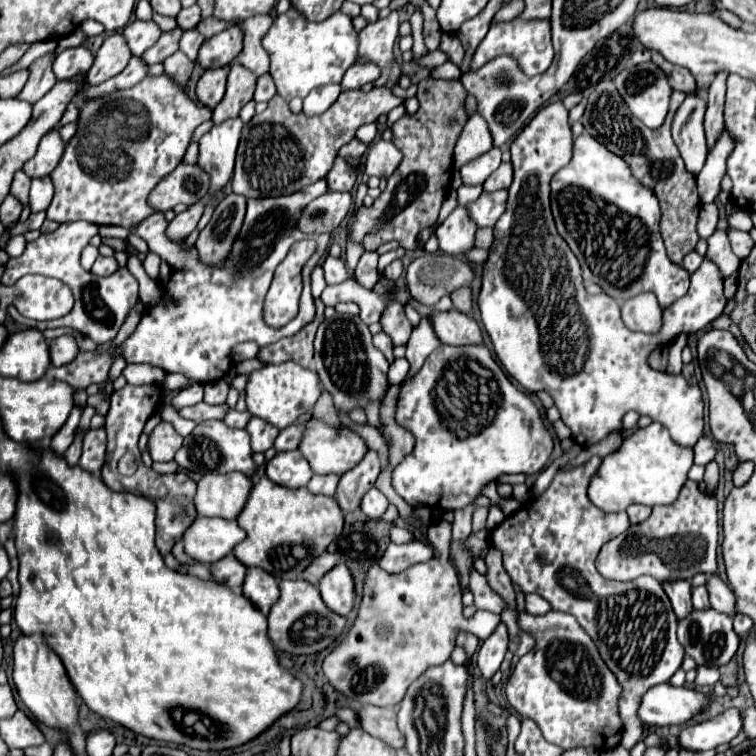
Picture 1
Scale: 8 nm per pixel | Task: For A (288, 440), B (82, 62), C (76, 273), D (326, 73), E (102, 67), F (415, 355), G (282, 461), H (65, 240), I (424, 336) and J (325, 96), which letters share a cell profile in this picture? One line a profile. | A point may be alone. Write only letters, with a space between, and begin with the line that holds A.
A
B
C H
D
E
F I
G
J

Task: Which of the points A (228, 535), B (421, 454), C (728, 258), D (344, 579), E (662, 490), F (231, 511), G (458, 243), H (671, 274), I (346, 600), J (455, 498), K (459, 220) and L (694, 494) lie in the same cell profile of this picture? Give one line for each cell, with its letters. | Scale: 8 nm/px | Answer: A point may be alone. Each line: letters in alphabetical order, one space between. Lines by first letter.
A
B J
C
D I
E
F
G K
H
L

